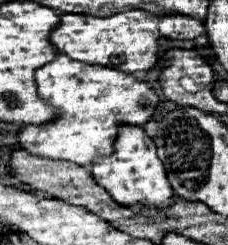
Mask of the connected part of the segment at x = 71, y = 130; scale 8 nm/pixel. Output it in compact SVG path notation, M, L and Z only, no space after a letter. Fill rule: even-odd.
M66 54L56 58L34 72L38 96L58 110L58 116L46 124L26 124L18 130L16 138L20 148L32 156L50 160L68 160L80 166L88 166L94 158L112 152L118 124L142 126L158 104L158 94L146 86L146 82L132 74L118 72L114 68L102 68L72 60Z

